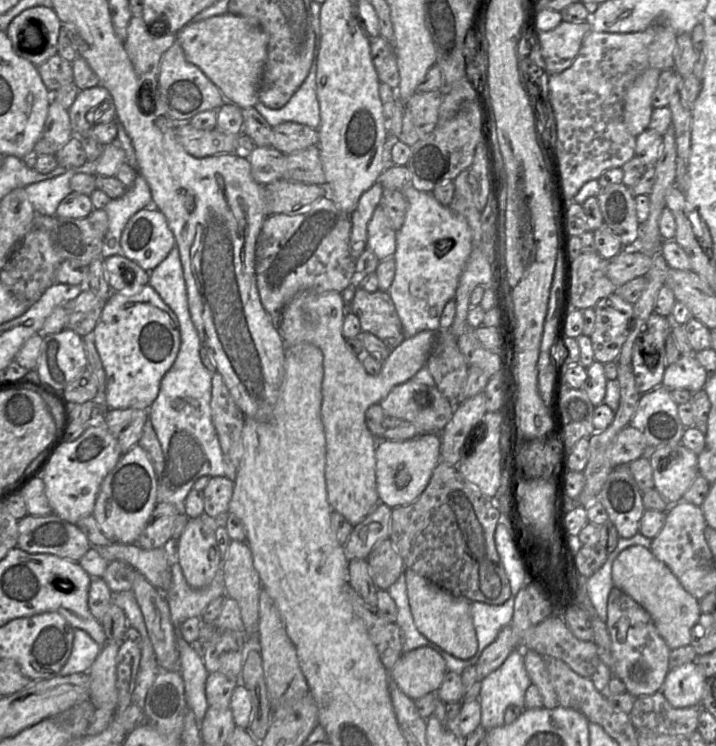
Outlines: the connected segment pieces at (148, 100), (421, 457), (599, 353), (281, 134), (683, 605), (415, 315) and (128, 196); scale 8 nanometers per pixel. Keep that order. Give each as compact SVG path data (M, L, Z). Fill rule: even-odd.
M132 16L127 27L126 53L137 76L149 88L140 90L140 106L144 111L153 108L152 92L157 89L162 56L176 41L176 34L166 34L166 30L152 30L137 16Z
M438 432L421 433L405 441L379 440L375 448L376 489L379 501L390 508L408 505L427 487L432 472L441 461Z
M616 293L594 306L595 324L590 336L594 359L602 364L617 361L633 318L633 304Z
M283 122L272 127L271 147L289 155L318 144L318 130L296 122Z
M634 545L623 550L612 564L612 581L618 588L645 609L670 650L687 646L691 642L691 632L700 617L699 600L690 595L680 584L676 576L662 562L657 560L650 549Z
M411 184L401 190L408 209L402 227L396 232L395 275L388 290L400 318L405 338L421 331L438 332L440 317L446 303L454 299L460 275L472 250L472 232L466 218L455 214L448 206L440 204L431 192L415 189Z
M137 175L133 184L127 188L123 196L110 199L103 208L108 216L108 230L104 237L116 237L118 229L122 234L132 215L145 207L152 206L152 196L145 179Z

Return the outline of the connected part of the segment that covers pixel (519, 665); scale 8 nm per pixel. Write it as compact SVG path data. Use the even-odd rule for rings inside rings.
M516 648L498 669L481 681L478 698L481 726L489 730L504 725L508 706L525 708L525 693L531 683L524 665L524 650Z

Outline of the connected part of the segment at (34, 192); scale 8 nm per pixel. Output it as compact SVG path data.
M68 169L63 175L26 186L35 212L54 216L60 202L72 192L70 180L76 173L77 170Z

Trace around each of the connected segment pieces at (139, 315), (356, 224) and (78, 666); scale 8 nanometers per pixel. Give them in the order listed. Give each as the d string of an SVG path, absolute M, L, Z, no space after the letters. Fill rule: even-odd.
M148 284L136 293L112 292L91 338L106 373L105 404L108 409L148 411L158 396L163 376L179 351L181 338L175 313Z
M376 181L359 198L356 209L350 214L350 253L356 260L366 249L367 226L375 209L380 205L383 186Z
M79 628L74 629L71 654L58 676L88 672L101 648L87 632Z

